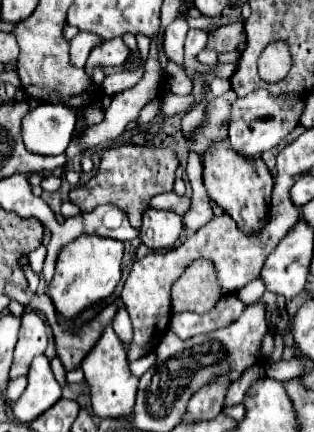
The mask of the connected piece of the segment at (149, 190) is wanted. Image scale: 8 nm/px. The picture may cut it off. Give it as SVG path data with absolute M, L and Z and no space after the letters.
M122 145L116 149L108 149L102 155L100 171L86 185L80 185L70 191L70 201L78 205L82 211L94 211L102 203L112 203L126 211L130 224L139 229L142 215L148 209L148 201L158 193L172 191L174 175L178 169L178 157L170 149L162 149L156 145Z

